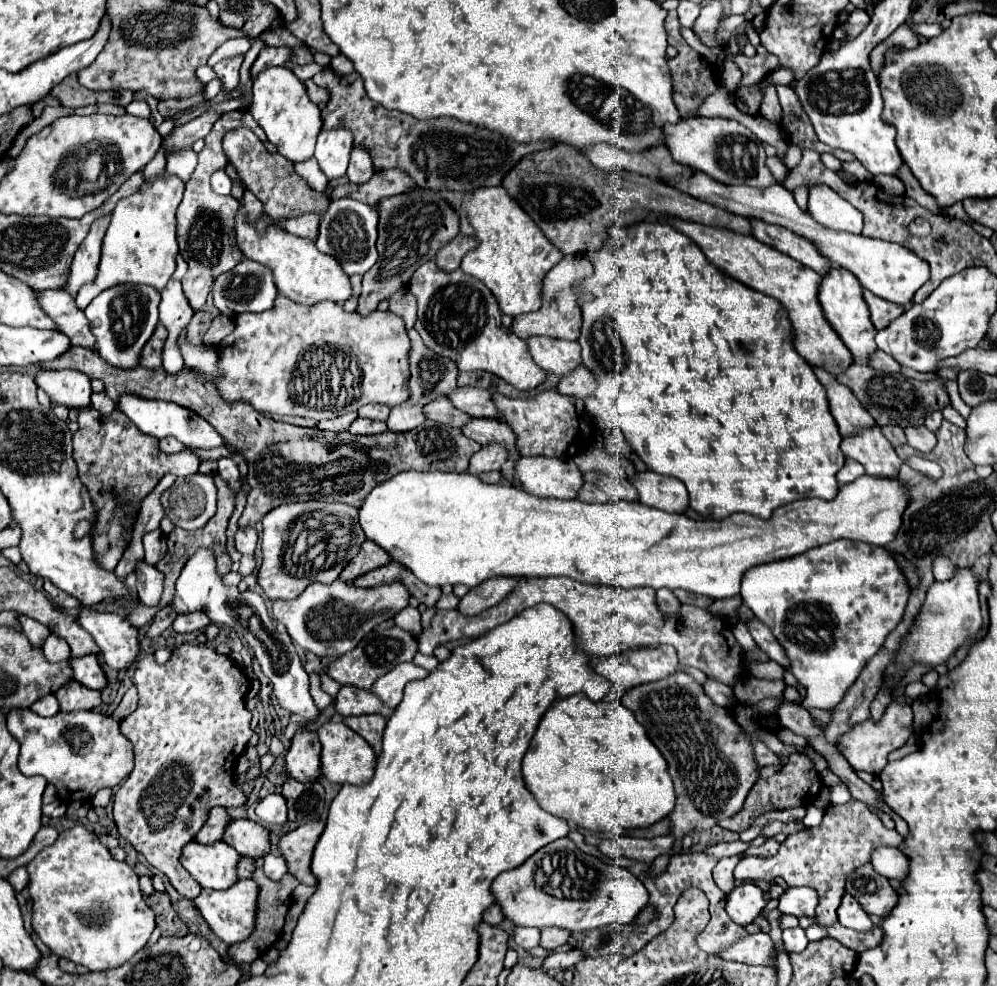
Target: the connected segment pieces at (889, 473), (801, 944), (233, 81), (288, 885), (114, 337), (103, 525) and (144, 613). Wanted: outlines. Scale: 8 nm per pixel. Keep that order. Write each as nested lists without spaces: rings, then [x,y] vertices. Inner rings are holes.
[[[874,426],[874,430],[862,430],[858,438],[844,438],[842,452],[846,458],[858,460],[866,468],[868,476],[896,478],[902,464],[878,426]]]
[[[800,926],[784,930],[782,932],[782,940],[784,940],[784,946],[786,946],[786,950],[790,954],[802,952],[806,948],[806,944],[808,944],[808,938],[806,938],[806,934],[804,934],[804,930]]]
[[[232,58],[230,62],[218,62],[214,66],[214,72],[216,72],[216,76],[222,82],[222,90],[220,92],[228,92],[228,90],[234,90],[238,86],[238,82],[240,82],[238,70],[240,70],[242,60],[244,58]]]
[[[258,868],[258,870],[254,872],[254,880],[256,880],[258,886],[260,886],[260,896],[258,896],[258,926],[256,926],[252,938],[248,938],[246,942],[240,942],[238,946],[232,946],[232,948],[230,948],[230,956],[232,956],[232,960],[238,962],[238,964],[254,962],[256,956],[262,956],[262,954],[278,940],[278,936],[280,936],[280,932],[282,932],[282,928],[284,928],[284,920],[286,920],[286,916],[288,916],[288,912],[290,912],[290,906],[292,906],[292,892],[294,892],[294,888],[300,884],[292,874],[284,874],[282,880],[274,882],[274,880],[270,880],[270,878],[262,872],[262,868]]]
[[[122,284],[102,292],[98,298],[90,302],[86,308],[86,318],[90,322],[90,330],[96,336],[96,352],[106,358],[112,366],[138,366],[138,358],[142,346],[152,336],[158,324],[158,304],[160,292],[152,286],[132,286]]]
[[[82,408],[78,412],[78,424],[80,428],[74,434],[74,460],[78,464],[78,476],[90,490],[90,496],[100,514],[94,530],[94,552],[102,568],[114,570],[132,538],[136,516],[134,510],[118,508],[118,504],[130,502],[132,506],[138,506],[154,490],[164,474],[194,474],[202,460],[192,450],[178,454],[162,452],[158,448],[158,440],[142,434],[120,410],[106,416],[94,408]]]
[[[138,604],[138,606],[136,606],[136,610],[128,616],[128,620],[130,620],[134,626],[138,626],[138,628],[140,628],[140,626],[150,624],[156,612],[158,612],[158,606],[156,606],[156,608],[148,608],[148,606]]]

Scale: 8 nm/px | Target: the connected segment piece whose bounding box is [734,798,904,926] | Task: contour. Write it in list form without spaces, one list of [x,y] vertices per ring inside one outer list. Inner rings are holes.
[[[852,798],[848,804],[842,804],[842,806],[830,804],[826,808],[826,814],[818,828],[800,830],[796,834],[790,834],[780,844],[780,850],[776,856],[772,856],[772,858],[756,858],[756,856],[742,858],[734,870],[734,878],[738,882],[768,880],[771,883],[769,889],[771,898],[779,898],[784,892],[784,889],[774,882],[776,878],[782,878],[788,886],[810,886],[820,896],[816,922],[822,926],[830,926],[838,920],[836,910],[842,902],[846,874],[850,874],[858,866],[870,862],[870,854],[874,848],[900,846],[902,842],[904,842],[904,838],[896,830],[888,830],[880,822],[880,816],[870,810],[870,806]]]

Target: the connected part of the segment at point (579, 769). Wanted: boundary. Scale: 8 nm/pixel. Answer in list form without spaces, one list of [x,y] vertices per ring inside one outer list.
[[[582,694],[558,700],[550,706],[524,756],[522,772],[526,788],[534,794],[542,808],[590,832],[650,828],[666,818],[674,810],[676,802],[666,760],[650,742],[646,730],[636,722],[634,714],[630,714],[630,710],[626,710],[620,702],[590,702]]]

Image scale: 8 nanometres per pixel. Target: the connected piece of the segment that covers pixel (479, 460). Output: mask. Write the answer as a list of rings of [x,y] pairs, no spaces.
[[[490,444],[482,448],[474,458],[470,458],[470,474],[482,474],[482,472],[492,472],[498,470],[506,462],[506,448],[498,444]]]

